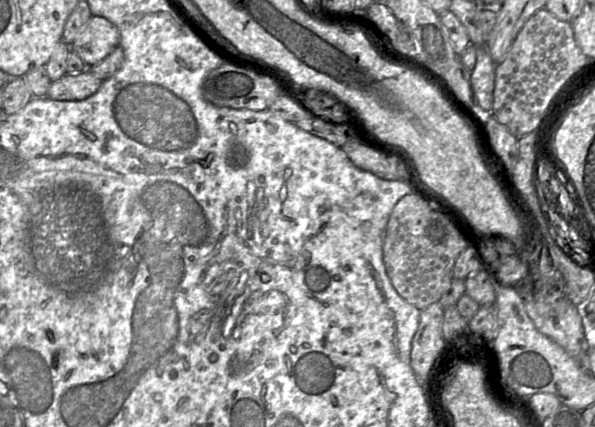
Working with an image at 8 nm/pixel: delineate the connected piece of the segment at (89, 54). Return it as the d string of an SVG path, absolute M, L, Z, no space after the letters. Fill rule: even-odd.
M92 16L70 45L86 64L96 65L120 45L120 33L116 25L101 16Z

